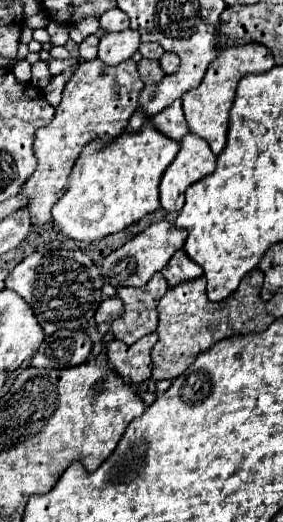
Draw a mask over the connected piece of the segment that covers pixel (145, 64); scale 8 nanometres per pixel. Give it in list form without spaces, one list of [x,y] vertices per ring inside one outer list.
[[[142,59],[138,63],[138,73],[140,73],[140,79],[146,85],[148,83],[158,83],[164,77],[164,73],[162,73],[162,69],[160,69],[160,65],[158,65],[156,59]]]

